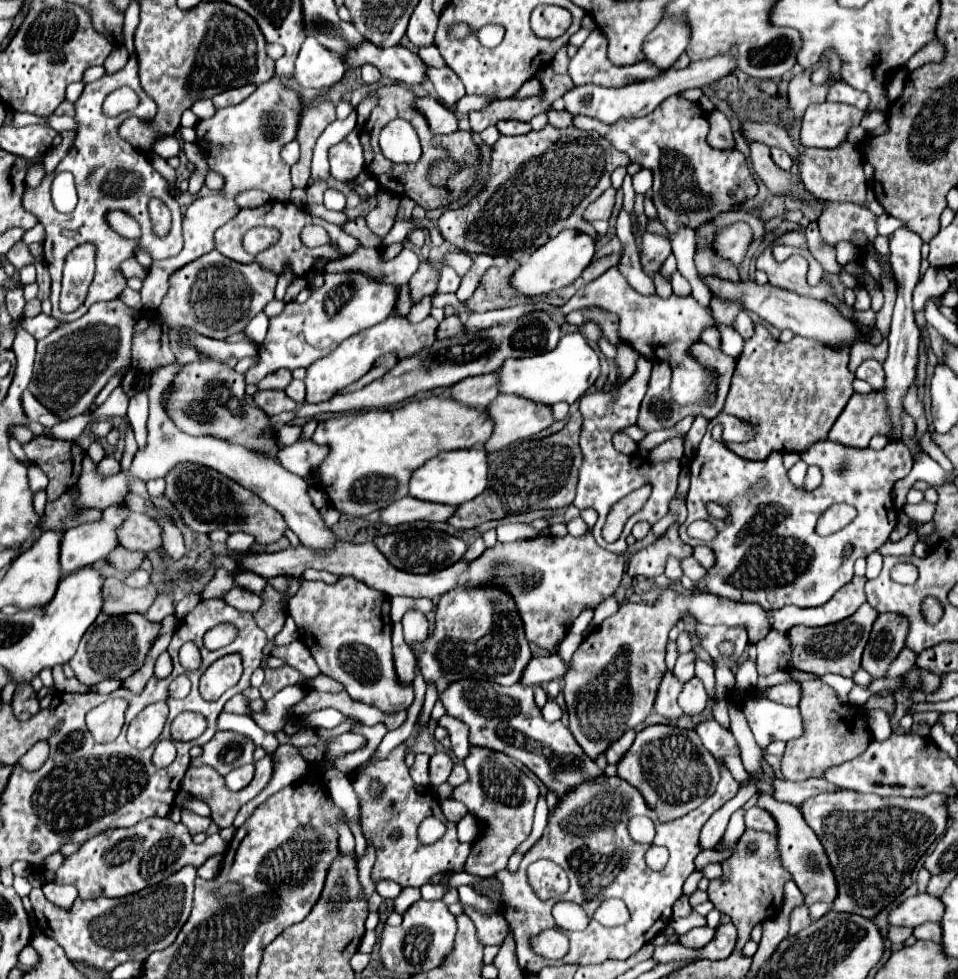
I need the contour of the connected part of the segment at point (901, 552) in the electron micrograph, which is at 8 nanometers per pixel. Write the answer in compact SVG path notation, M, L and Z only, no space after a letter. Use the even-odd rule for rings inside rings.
M912 530L906 538L902 538L900 542L886 542L878 552L882 556L888 556L888 554L894 554L894 556L906 556L906 554L912 554L912 546L918 542L918 536L916 536L916 530Z

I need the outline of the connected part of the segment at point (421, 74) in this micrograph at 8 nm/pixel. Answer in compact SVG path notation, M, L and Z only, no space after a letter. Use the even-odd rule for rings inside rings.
M364 42L364 48L356 48L356 52L348 54L348 64L362 66L364 62L372 62L378 66L382 76L390 80L400 80L406 86L422 84L426 78L426 64L424 60L404 48L404 46L392 46L392 48L376 48L370 42Z

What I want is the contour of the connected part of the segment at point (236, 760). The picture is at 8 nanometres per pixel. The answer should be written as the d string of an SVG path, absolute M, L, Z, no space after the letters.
M216 732L214 738L202 746L202 754L192 758L192 764L212 766L222 776L226 776L226 772L232 768L252 764L254 748L256 746L248 736L236 732Z

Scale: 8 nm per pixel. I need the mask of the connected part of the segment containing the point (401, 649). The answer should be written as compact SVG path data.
M394 624L392 646L394 646L394 670L398 676L398 682L404 686L410 686L414 682L414 674L416 674L416 658L412 656L408 644L404 642L402 624Z

